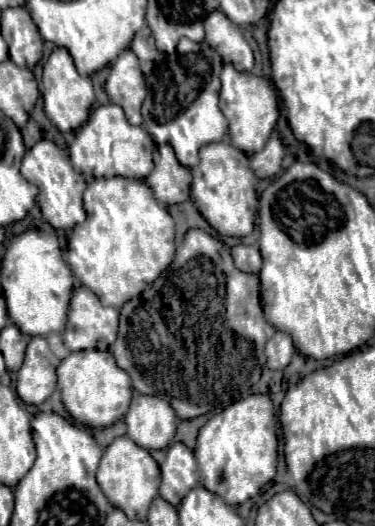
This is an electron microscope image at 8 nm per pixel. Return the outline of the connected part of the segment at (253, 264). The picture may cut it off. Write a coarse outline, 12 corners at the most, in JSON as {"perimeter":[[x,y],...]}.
{"perimeter":[[257,246],[231,248],[235,266],[243,272],[261,270]]}

